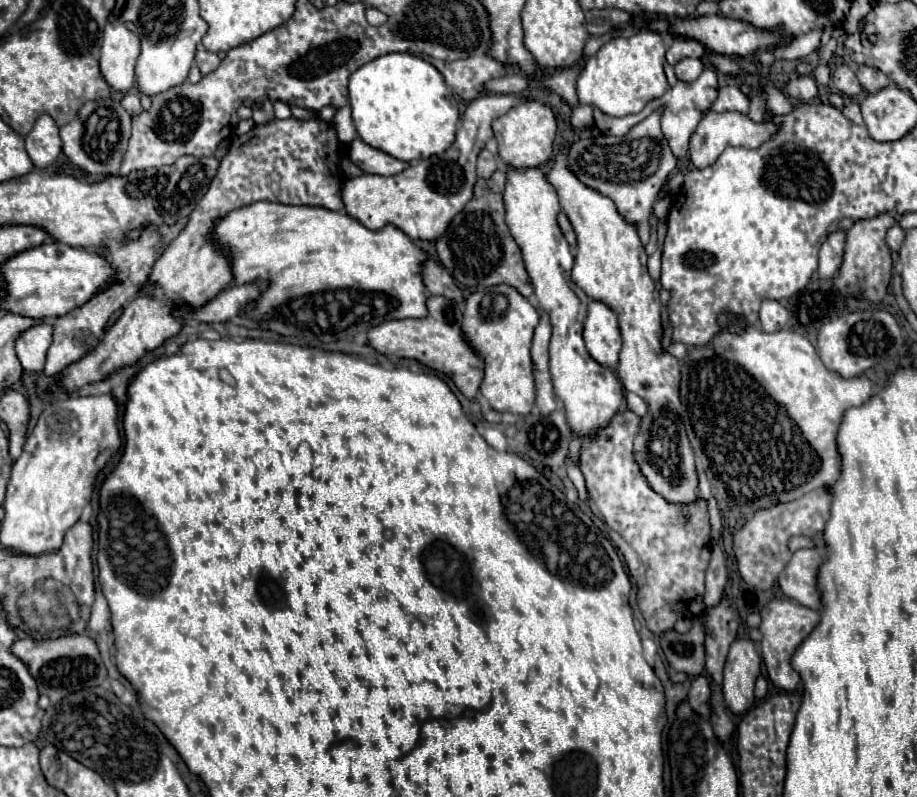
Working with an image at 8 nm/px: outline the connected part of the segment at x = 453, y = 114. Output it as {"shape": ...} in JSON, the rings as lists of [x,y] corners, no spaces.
{"shape":[[[410,53],[382,55],[350,75],[348,99],[360,139],[400,161],[420,161],[444,153],[456,135],[458,103],[442,75]]]}

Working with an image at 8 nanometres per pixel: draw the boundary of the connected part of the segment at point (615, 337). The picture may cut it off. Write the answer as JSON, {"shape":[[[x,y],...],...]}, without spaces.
{"shape":[[[590,301],[584,321],[584,343],[588,353],[602,365],[616,369],[622,347],[616,313],[604,301]]]}

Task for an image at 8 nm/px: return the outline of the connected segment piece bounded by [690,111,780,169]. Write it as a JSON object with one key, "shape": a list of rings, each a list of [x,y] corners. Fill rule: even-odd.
{"shape":[[[708,111],[708,113],[702,117],[702,121],[700,121],[700,125],[696,127],[696,131],[692,133],[690,159],[692,159],[694,167],[704,169],[704,167],[712,165],[728,145],[746,147],[746,149],[758,149],[760,145],[764,145],[766,141],[770,141],[778,129],[780,129],[780,125],[774,123],[772,119],[764,119],[764,121],[756,123],[756,121],[752,121],[748,115],[738,113],[738,111],[726,111],[726,113]]]}

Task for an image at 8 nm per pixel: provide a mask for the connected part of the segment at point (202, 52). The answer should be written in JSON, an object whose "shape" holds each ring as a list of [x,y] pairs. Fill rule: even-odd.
{"shape":[[[200,45],[200,47],[198,47],[198,53],[196,53],[196,63],[198,63],[202,75],[208,75],[208,73],[212,73],[212,71],[220,65],[220,57],[218,57],[216,53],[206,51],[206,49]]]}

